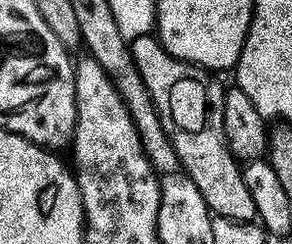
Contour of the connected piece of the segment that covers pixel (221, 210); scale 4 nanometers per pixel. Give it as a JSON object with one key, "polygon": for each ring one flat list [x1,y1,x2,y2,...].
{"polygon":[[155,34,133,39,130,46,138,73,153,98,162,128,177,151,181,168,202,193,212,215,235,223,253,222,257,218,254,197,224,136,225,85,216,80,219,78,213,72,173,57]]}

